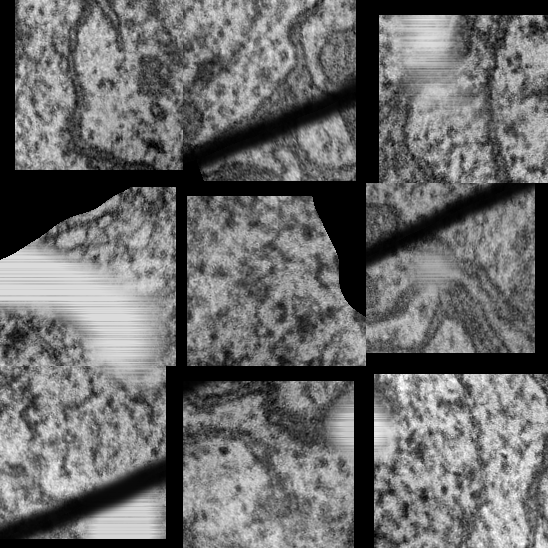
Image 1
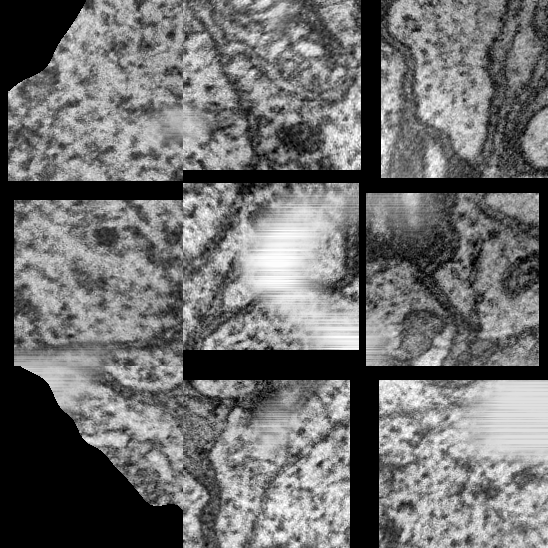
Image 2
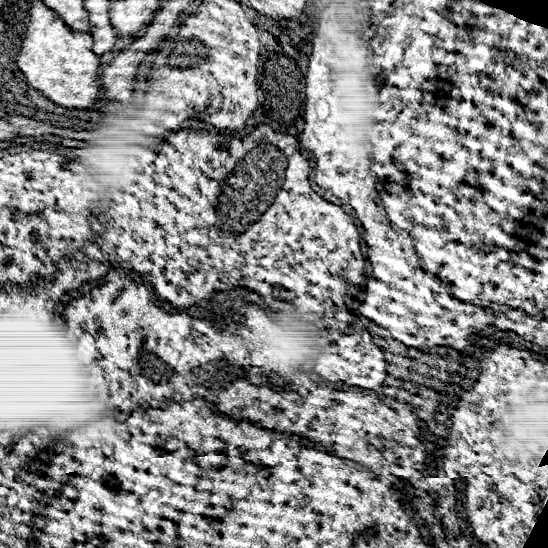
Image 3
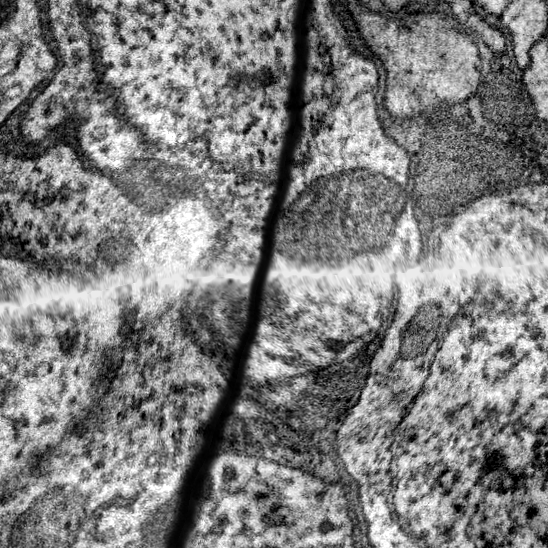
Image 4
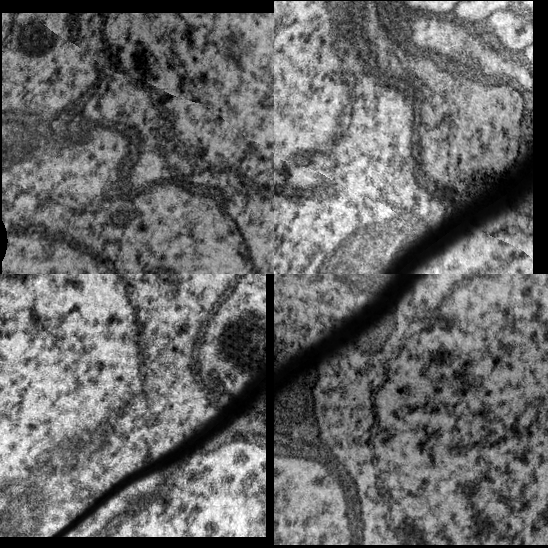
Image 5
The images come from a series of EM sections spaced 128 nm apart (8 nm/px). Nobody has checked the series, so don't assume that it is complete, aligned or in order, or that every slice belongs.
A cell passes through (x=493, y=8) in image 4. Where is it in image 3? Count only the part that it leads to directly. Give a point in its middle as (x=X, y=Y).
(x=133, y=13)

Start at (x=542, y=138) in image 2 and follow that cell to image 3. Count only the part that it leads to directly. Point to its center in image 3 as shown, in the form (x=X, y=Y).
(x=55, y=60)

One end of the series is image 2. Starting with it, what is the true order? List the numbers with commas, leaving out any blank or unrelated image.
2, 1, 3, 5, 4

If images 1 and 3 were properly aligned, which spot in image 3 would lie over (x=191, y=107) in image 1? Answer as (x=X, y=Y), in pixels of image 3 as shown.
(x=365, y=30)

